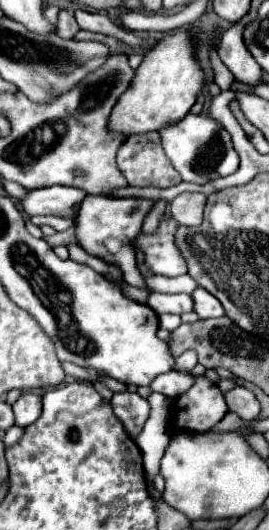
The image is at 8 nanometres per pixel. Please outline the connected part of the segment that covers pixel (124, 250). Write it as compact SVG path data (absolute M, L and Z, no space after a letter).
M87 196L81 204L81 210L77 214L75 226L77 226L77 240L83 250L87 250L93 256L99 256L107 262L117 262L123 272L123 280L131 286L147 288L143 282L141 272L135 264L135 248L133 242L137 234L141 232L141 224L149 210L155 206L155 200L147 198L113 198L113 196Z

